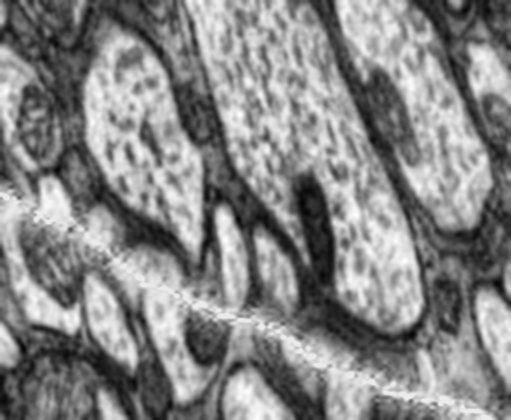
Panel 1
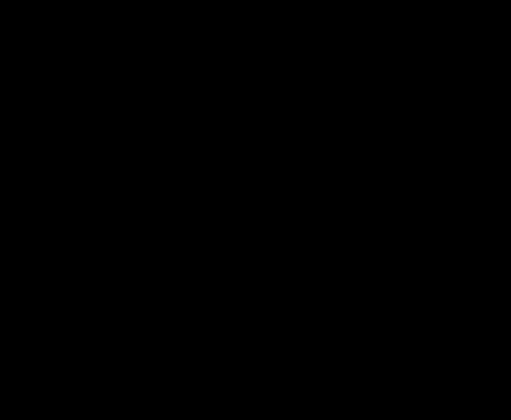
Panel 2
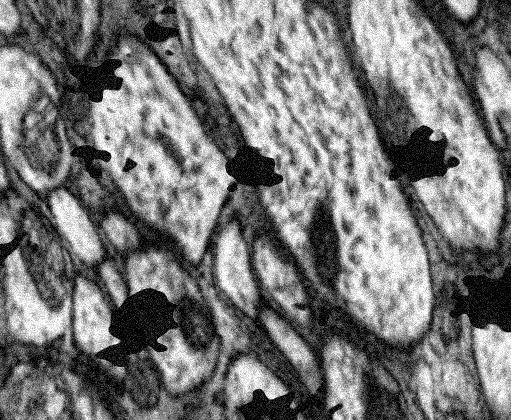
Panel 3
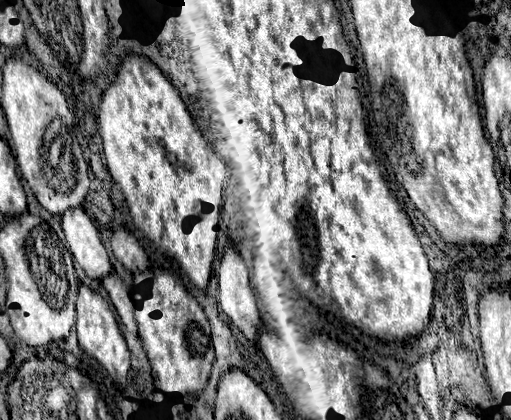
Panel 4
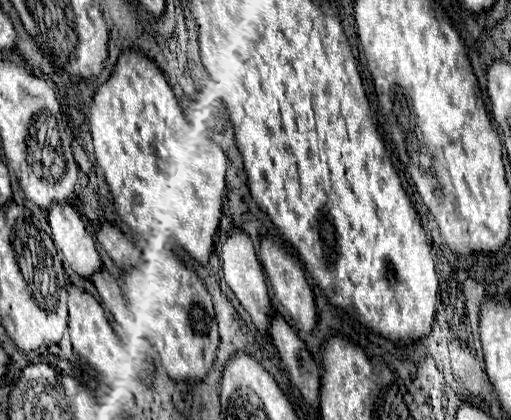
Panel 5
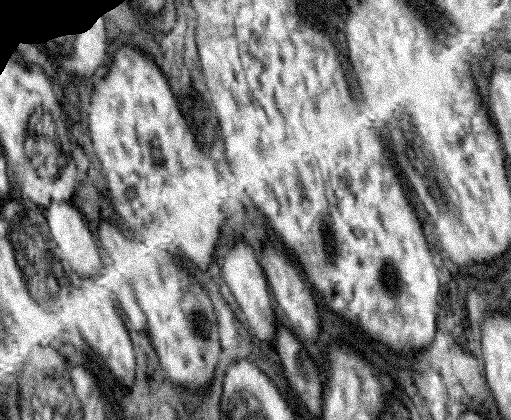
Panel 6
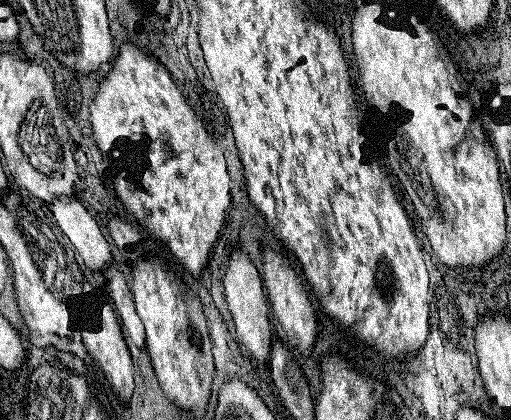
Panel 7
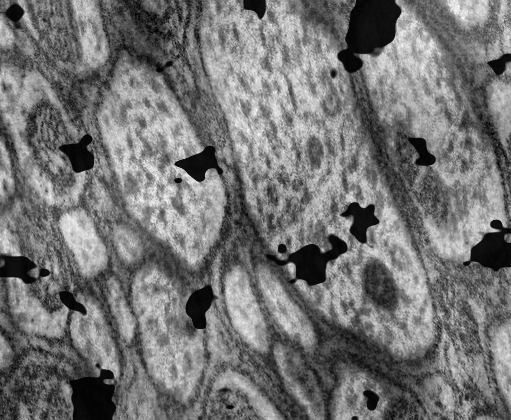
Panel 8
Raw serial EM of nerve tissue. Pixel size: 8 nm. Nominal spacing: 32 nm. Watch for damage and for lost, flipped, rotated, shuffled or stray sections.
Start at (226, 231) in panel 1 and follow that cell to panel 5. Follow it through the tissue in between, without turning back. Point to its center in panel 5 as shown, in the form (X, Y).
(243, 273)

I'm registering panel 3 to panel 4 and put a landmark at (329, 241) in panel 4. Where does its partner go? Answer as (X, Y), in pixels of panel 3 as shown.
(345, 250)

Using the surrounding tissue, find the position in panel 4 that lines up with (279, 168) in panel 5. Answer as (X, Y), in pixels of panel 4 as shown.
(265, 161)

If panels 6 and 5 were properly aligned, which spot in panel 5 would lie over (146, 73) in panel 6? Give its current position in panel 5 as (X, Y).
(148, 78)

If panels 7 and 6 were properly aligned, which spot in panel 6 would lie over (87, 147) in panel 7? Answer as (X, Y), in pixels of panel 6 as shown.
(88, 154)

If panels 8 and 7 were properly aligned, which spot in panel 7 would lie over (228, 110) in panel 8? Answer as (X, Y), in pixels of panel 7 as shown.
(230, 103)

